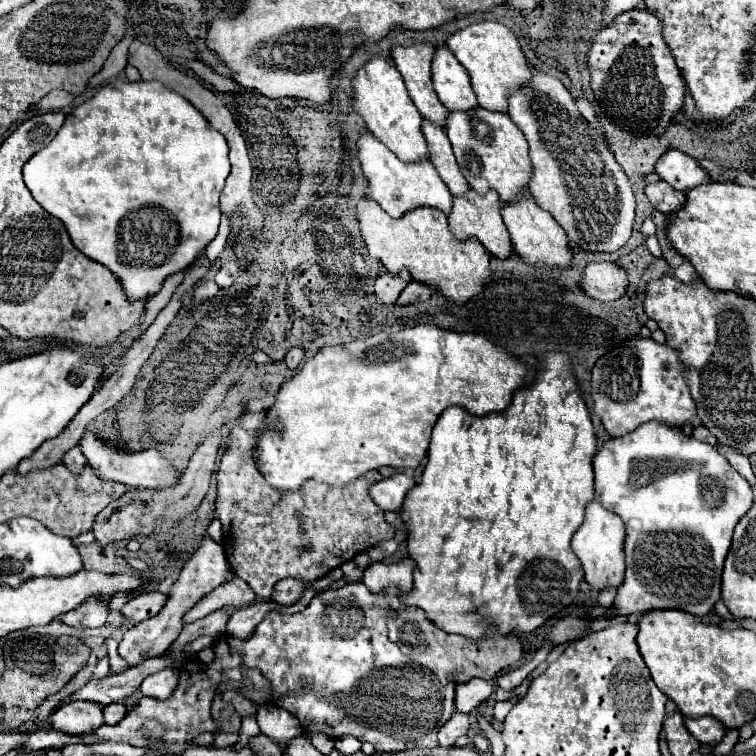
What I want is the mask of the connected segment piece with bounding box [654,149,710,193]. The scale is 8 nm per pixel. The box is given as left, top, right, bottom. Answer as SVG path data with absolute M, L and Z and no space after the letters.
M670 149L666 151L658 161L656 161L656 169L658 177L666 183L670 183L674 189L678 191L688 191L692 187L698 187L700 183L708 183L708 175L706 171L698 165L696 159L692 159L690 155Z

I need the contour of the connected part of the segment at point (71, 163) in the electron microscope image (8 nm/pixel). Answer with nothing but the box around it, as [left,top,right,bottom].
[24,81,230,301]

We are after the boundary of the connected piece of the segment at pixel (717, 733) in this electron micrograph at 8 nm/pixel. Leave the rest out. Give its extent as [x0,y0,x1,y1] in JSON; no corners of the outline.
[686,717,726,747]

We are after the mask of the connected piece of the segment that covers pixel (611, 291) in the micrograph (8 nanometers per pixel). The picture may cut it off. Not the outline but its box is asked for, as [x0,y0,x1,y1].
[582,263,628,301]

